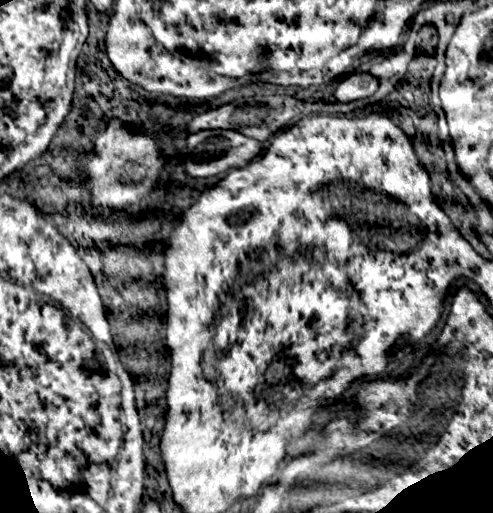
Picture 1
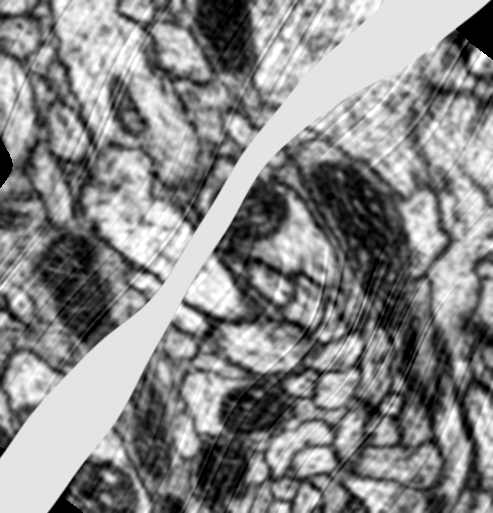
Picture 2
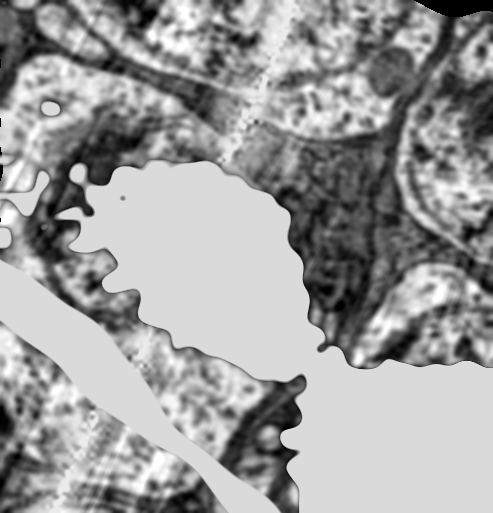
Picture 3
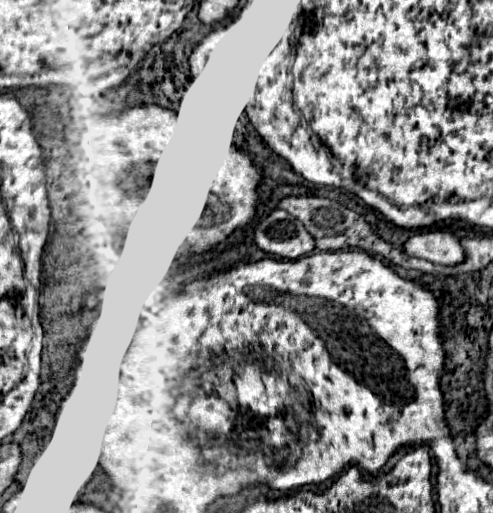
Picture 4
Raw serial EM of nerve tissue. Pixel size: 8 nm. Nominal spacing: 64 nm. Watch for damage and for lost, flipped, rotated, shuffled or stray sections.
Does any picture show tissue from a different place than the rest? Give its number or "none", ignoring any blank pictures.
2

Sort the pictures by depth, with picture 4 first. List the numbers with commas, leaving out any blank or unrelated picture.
4, 1, 3

